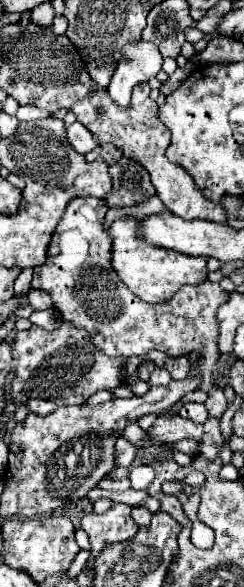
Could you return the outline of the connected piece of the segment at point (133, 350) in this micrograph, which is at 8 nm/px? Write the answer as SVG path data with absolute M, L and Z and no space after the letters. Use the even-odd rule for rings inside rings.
M74 198L66 206L48 244L46 264L36 266L34 270L32 288L48 292L60 318L86 330L92 344L96 344L96 350L110 358L146 356L150 350L160 350L166 356L176 358L186 356L192 350L202 350L202 360L198 364L202 372L200 388L210 394L206 400L208 414L220 420L228 408L228 400L224 392L214 386L214 370L220 356L216 346L216 310L228 302L228 292L224 292L220 284L206 280L200 286L184 286L168 304L146 304L136 298L136 294L122 286L124 282L120 282L112 270L112 236L104 228L106 210L106 204L98 198ZM88 210L92 210L96 218L88 218Z

